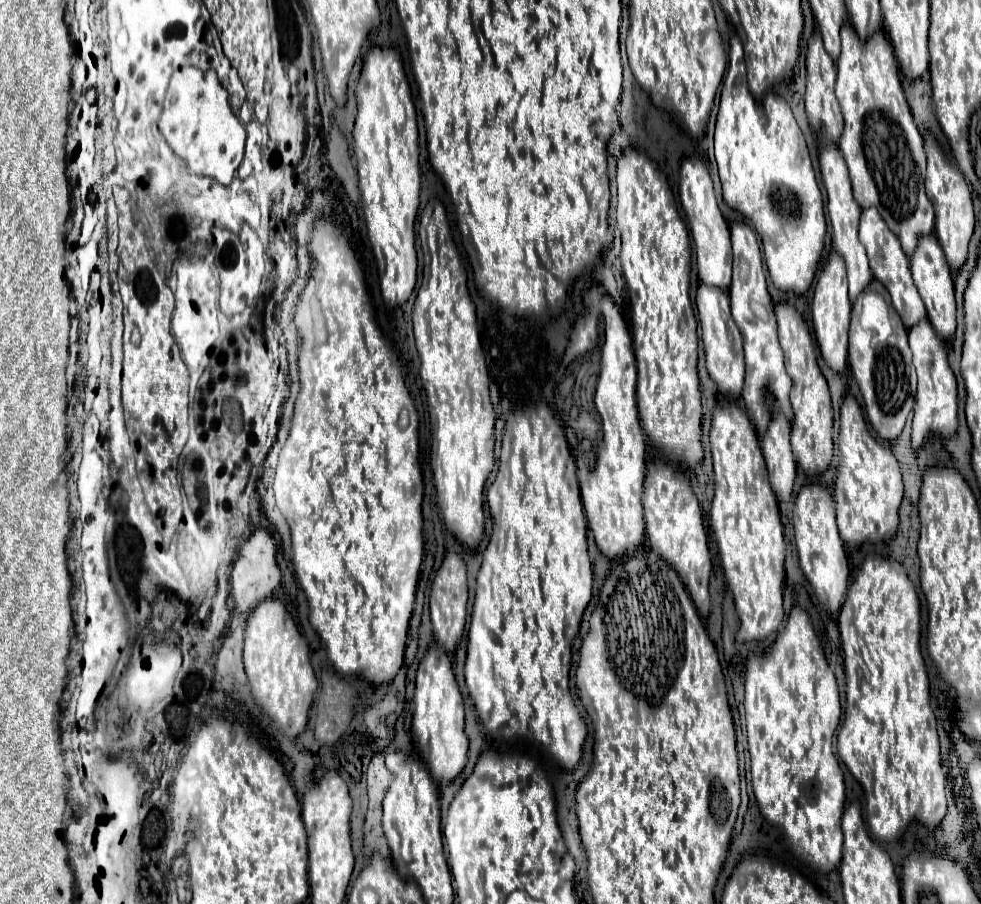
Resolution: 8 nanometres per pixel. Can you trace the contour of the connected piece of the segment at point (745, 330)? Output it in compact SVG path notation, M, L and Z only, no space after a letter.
M732 223L732 285L730 285L730 307L732 317L744 337L744 355L746 355L746 379L742 389L742 401L758 437L764 435L770 419L784 413L792 421L792 407L788 401L792 381L784 369L784 357L776 335L776 317L774 307L766 289L766 277L762 267L760 245L754 231L746 223Z

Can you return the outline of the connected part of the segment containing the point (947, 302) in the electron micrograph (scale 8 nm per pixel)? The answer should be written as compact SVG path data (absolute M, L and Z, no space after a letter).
M926 235L920 239L910 263L912 263L914 285L928 309L928 319L930 319L936 335L946 341L956 331L956 301L954 301L954 283L950 277L950 267L946 263L946 257L942 253L942 247L940 247L936 235Z

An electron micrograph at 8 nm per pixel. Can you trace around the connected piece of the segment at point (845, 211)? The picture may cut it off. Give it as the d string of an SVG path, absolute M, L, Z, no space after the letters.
M826 143L820 149L820 169L822 169L822 181L826 195L828 195L828 216L832 223L832 245L836 249L836 253L844 259L846 263L846 273L848 273L848 297L850 301L854 301L864 287L872 281L872 271L868 267L868 257L866 251L862 247L862 243L858 241L858 221L860 221L860 205L856 203L854 195L852 195L852 185L850 177L848 177L848 169L846 163L838 151L838 147L834 143Z

